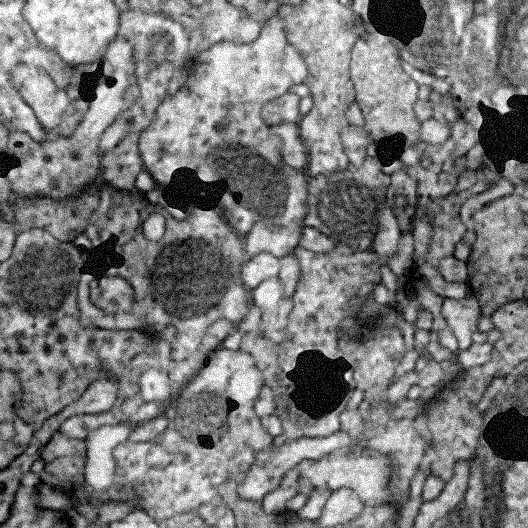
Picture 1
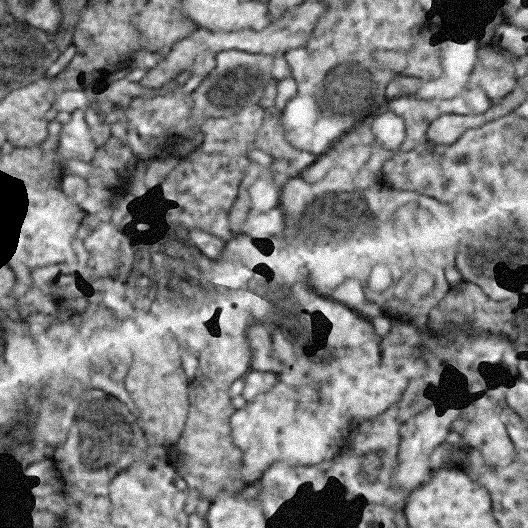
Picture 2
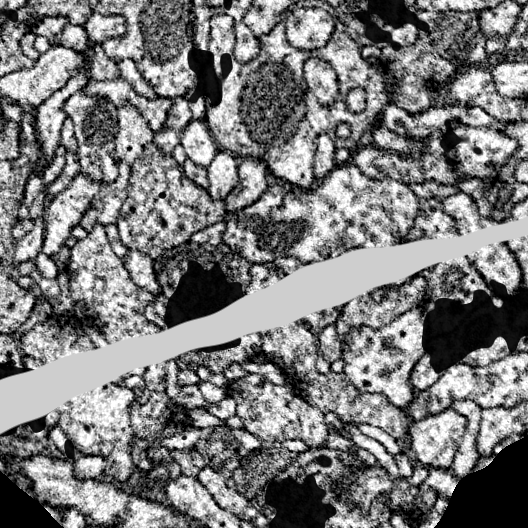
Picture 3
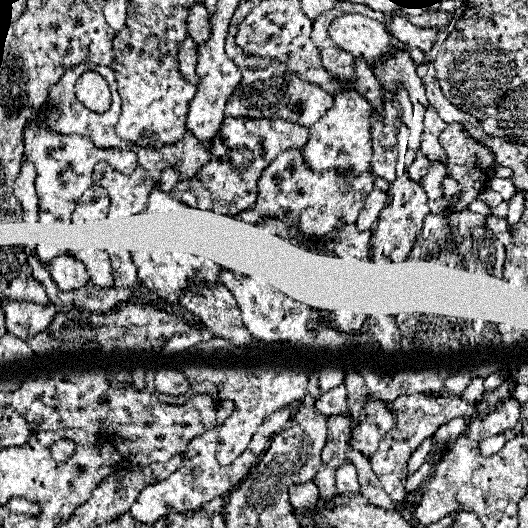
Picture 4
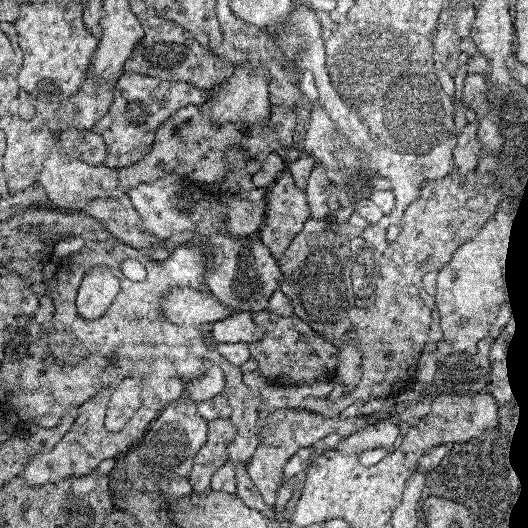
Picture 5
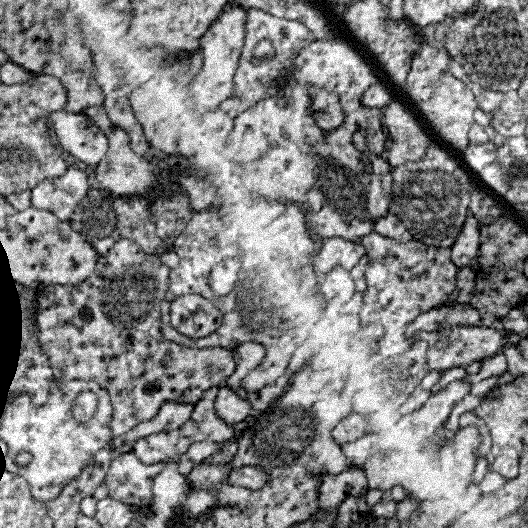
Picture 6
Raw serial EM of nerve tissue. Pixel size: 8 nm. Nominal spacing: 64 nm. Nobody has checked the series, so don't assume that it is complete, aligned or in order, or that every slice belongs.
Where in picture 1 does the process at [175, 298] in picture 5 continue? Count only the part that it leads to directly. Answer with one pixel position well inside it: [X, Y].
[278, 241]

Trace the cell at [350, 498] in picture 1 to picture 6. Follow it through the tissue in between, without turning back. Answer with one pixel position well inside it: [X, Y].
[406, 510]

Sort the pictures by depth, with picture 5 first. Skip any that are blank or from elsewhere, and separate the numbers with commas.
5, 4, 3, 6, 2, 1

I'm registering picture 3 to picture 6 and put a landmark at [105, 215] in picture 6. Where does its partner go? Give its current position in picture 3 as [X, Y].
[450, 44]

